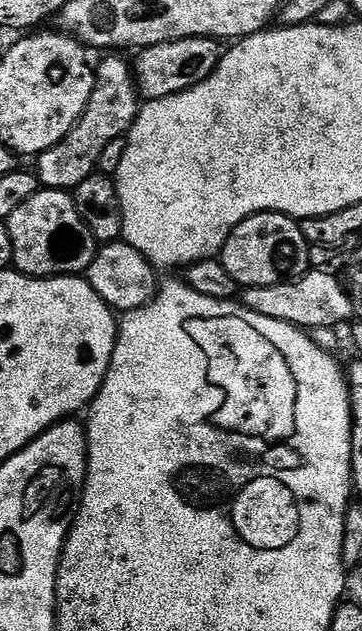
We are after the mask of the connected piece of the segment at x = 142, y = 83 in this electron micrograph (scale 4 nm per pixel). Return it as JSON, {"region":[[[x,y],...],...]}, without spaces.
{"region":[[[197,36],[141,49],[137,53],[138,61],[135,59],[132,64],[139,97],[143,101],[168,98],[204,82],[216,70],[220,59],[218,48],[219,41],[212,40],[209,36]]]}

